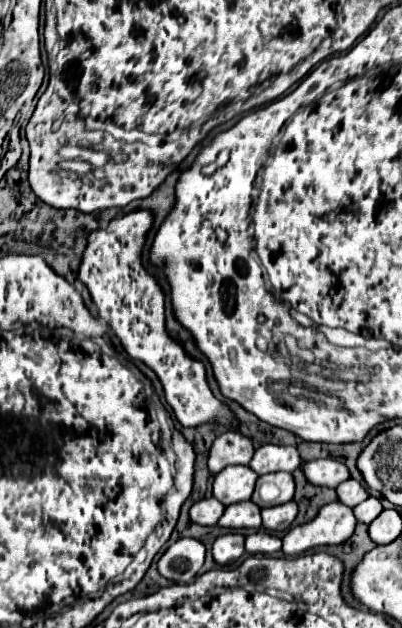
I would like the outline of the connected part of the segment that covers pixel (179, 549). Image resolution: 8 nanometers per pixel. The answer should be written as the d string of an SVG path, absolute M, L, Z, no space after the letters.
M197 539L175 541L157 561L157 571L175 583L189 583L201 571L205 561L205 547Z

